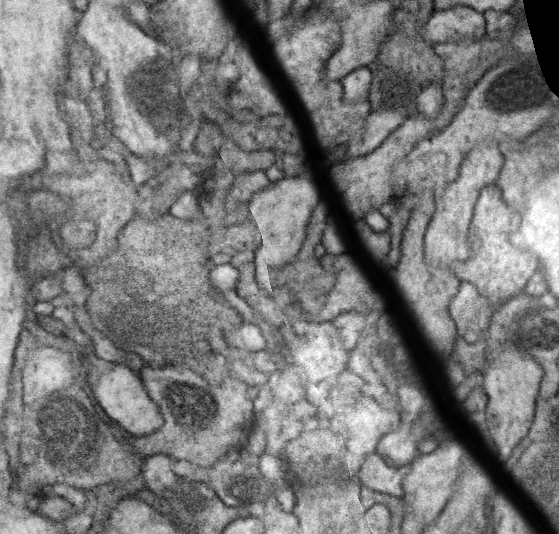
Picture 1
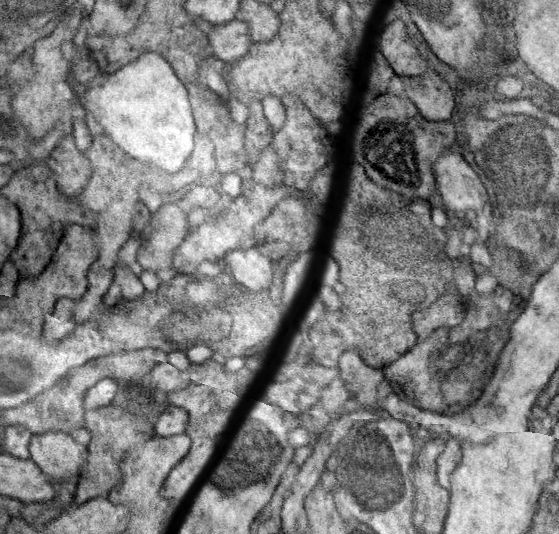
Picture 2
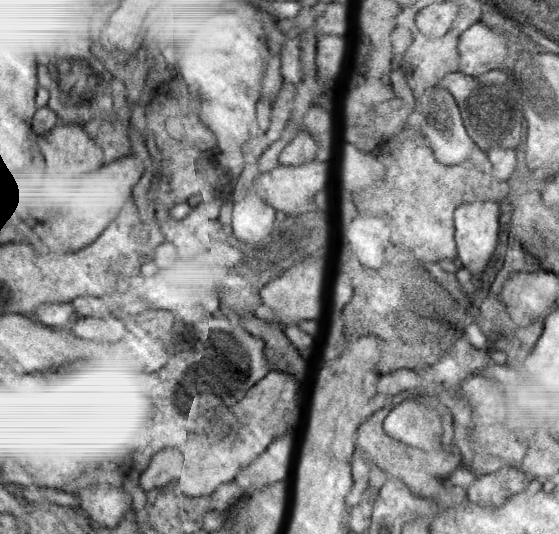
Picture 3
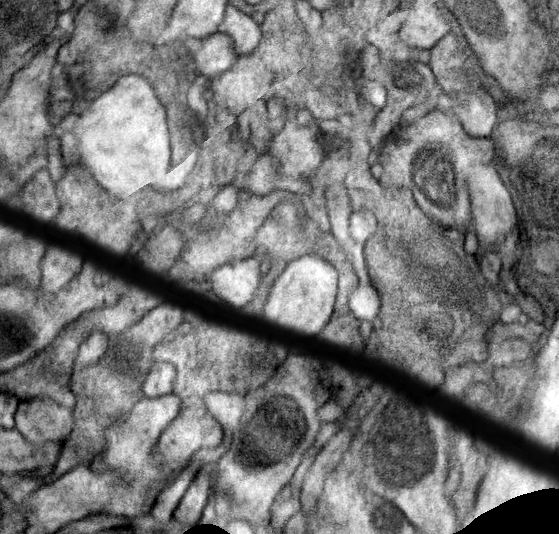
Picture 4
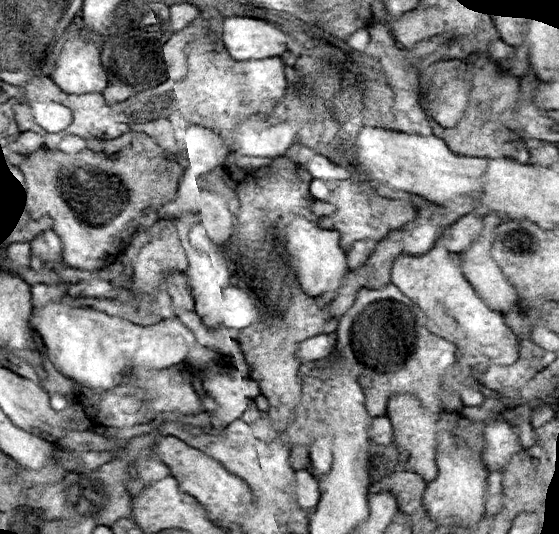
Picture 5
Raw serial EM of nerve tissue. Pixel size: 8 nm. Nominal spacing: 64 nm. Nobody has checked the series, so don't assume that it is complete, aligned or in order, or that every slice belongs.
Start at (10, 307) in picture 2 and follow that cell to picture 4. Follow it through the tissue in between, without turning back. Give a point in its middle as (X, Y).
(19, 263)

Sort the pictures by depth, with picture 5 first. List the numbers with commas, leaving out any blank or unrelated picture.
5, 3, 1, 4, 2

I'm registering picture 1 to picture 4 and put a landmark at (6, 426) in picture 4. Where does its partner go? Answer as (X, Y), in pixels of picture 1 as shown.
(491, 11)

